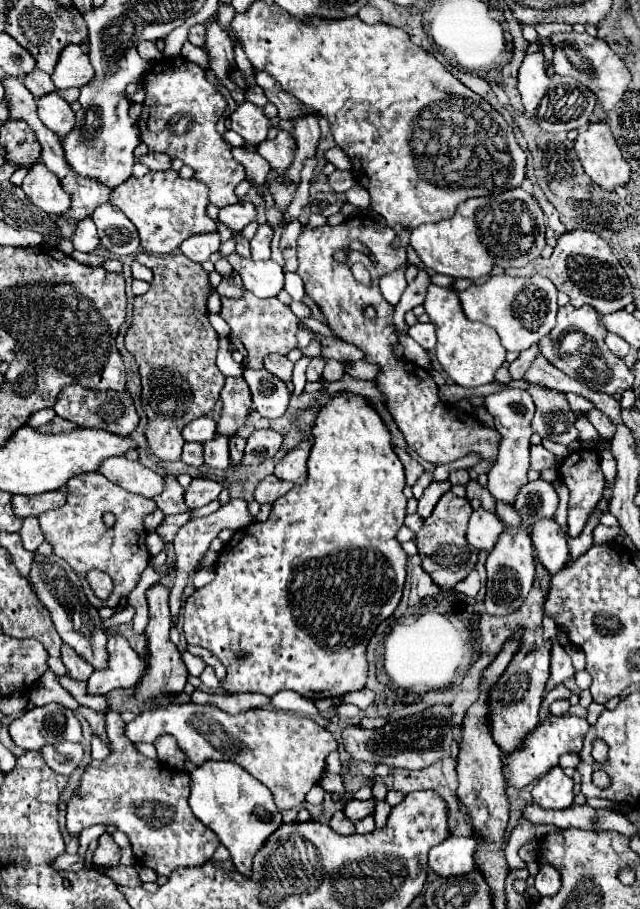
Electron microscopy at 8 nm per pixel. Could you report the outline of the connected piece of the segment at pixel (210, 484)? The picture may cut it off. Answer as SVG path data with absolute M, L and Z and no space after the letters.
M196 477L192 479L190 487L184 493L184 501L190 509L198 509L208 505L210 501L214 501L222 491L222 485L218 481L212 479L204 479L204 477Z

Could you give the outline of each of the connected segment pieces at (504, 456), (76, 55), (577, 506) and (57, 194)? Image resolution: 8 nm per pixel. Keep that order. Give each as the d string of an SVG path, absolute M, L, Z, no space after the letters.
M506 389L494 395L488 395L484 399L484 407L488 409L488 413L494 417L496 429L502 435L502 443L500 443L500 453L498 459L494 463L494 467L488 473L488 491L492 493L492 497L496 501L514 505L520 487L526 485L526 473L528 473L528 449L530 449L530 437L534 433L534 429L530 427L530 421L534 417L534 401L530 397L530 393L526 389Z
M82 45L64 47L58 59L58 65L54 69L54 75L52 75L56 89L82 87L92 77L94 77L94 67L90 63L88 53L82 49Z
M580 449L570 453L558 467L558 475L570 491L568 537L578 537L586 525L588 515L602 499L606 487L606 479L600 471L598 451Z
M38 161L20 185L26 197L46 213L64 213L70 209L70 193L62 189L60 179L42 161Z

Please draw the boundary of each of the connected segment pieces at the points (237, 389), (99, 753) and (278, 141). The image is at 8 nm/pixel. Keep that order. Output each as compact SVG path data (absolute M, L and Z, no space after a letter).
M228 377L220 393L220 401L222 401L222 415L218 427L222 427L224 435L234 435L244 427L252 411L250 387L246 387L246 381L242 377Z
M92 735L92 759L106 759L108 753L108 745L98 735Z
M280 133L274 139L266 139L258 145L258 153L272 165L272 169L286 171L294 157L294 137Z

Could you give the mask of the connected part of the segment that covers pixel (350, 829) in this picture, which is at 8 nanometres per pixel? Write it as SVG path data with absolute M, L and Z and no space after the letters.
M342 811L334 813L334 817L330 819L330 827L334 827L336 833L344 833L344 835L354 833L354 823Z

